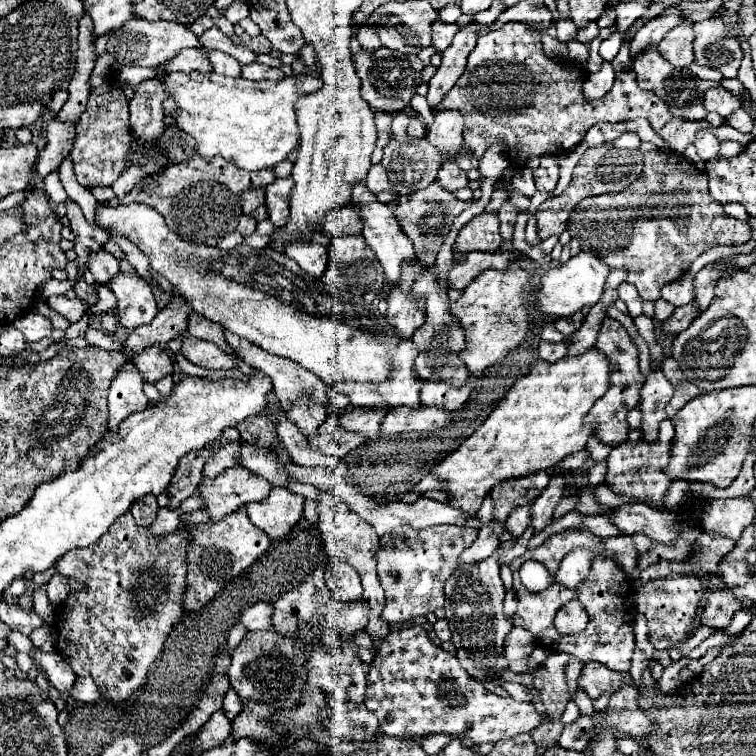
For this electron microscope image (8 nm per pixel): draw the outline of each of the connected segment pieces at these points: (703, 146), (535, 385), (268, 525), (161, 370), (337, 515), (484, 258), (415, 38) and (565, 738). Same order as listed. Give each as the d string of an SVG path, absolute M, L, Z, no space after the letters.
M700 129L696 133L696 141L694 141L696 149L698 149L698 155L702 157L702 161L710 161L718 155L720 151L720 141L712 135L710 129Z
M596 347L584 355L564 357L556 363L538 359L528 375L520 377L470 437L450 455L442 459L430 473L442 483L454 507L474 515L482 497L502 479L538 473L554 467L568 455L586 449L588 437L594 433L592 423L584 423L590 407L610 387L610 359Z
M272 487L268 499L248 503L250 521L260 527L270 539L286 535L292 525L302 517L302 495L290 493L286 487Z
M158 345L146 347L140 355L134 357L134 363L136 363L138 371L142 371L144 379L150 383L172 373L172 369L174 369L174 361L168 355L168 351L164 347L158 347Z
M318 489L316 509L318 509L318 527L324 535L328 555L332 559L344 559L346 563L350 563L358 571L358 575L362 579L362 587L364 587L364 599L370 603L370 621L368 621L366 631L376 635L382 641L384 635L390 631L390 625L380 619L380 613L382 613L382 607L384 607L384 589L380 587L380 581L378 581L378 575L376 575L376 559L374 559L374 551L378 547L378 535L376 535L376 531L370 523L366 523L344 501L338 501L328 491Z
M496 251L494 255L488 255L488 253L466 253L462 259L454 257L454 263L452 267L446 271L446 283L448 283L448 289L458 289L458 291L464 291L470 281L480 275L484 269L506 269L508 263L516 257L516 253L500 253Z
M392 1L380 5L366 23L376 27L384 47L398 49L402 53L420 53L424 47L432 45L432 23L436 19L438 19L438 11L432 9L428 1L404 1L404 3Z
M580 715L574 723L564 725L558 745L564 749L586 751L592 741L592 731L594 731L594 715Z

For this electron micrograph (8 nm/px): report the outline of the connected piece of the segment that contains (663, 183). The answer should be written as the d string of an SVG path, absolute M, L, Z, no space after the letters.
M652 149L644 153L644 171L638 177L638 181L632 183L630 189L622 193L608 193L580 201L568 219L568 231L572 237L580 241L580 247L584 251L598 253L598 257L606 259L606 265L610 265L610 269L626 269L632 275L630 283L640 291L642 299L656 301L660 297L660 289L680 279L698 255L702 255L706 249L714 245L748 243L752 229L746 221L738 221L724 213L724 207L718 201L714 201L708 193L706 175L700 173L692 165L692 161L688 161L682 153L676 151Z

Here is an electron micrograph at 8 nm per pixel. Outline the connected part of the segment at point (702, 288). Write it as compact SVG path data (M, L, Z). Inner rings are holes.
M706 265L696 277L694 277L694 303L698 305L698 311L706 311L706 307L710 305L712 297L714 297L714 283L722 277L728 275L730 271L734 271L736 267L724 267L718 269L718 265Z

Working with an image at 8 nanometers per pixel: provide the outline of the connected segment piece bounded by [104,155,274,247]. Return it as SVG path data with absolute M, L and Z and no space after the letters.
M194 155L188 163L168 165L162 171L146 177L142 185L136 185L124 199L106 201L106 207L118 207L132 201L142 201L156 211L160 211L166 219L170 231L180 235L188 243L204 243L208 247L216 247L222 237L236 231L238 219L242 215L242 193L248 189L260 189L274 181L272 169L266 171L244 171L234 163L214 157L212 161L204 161L200 155Z

